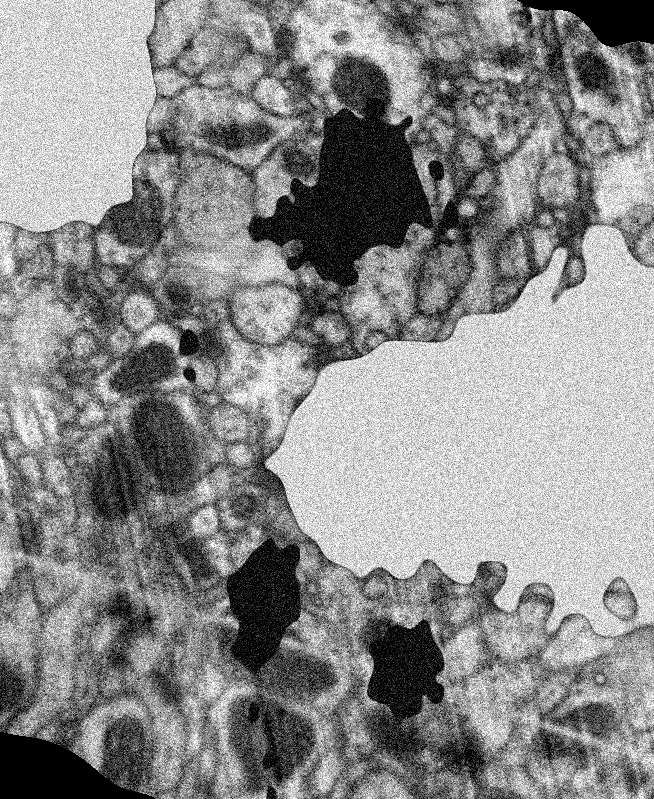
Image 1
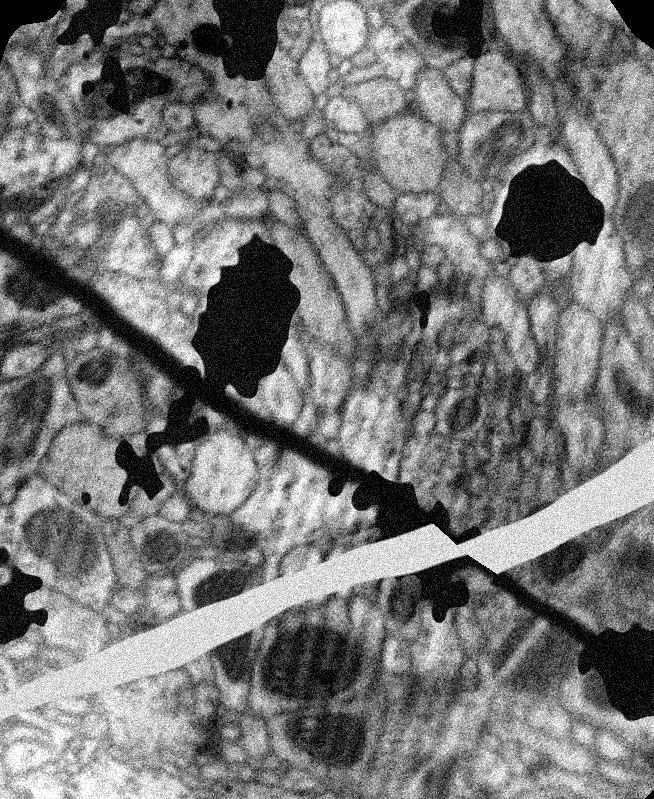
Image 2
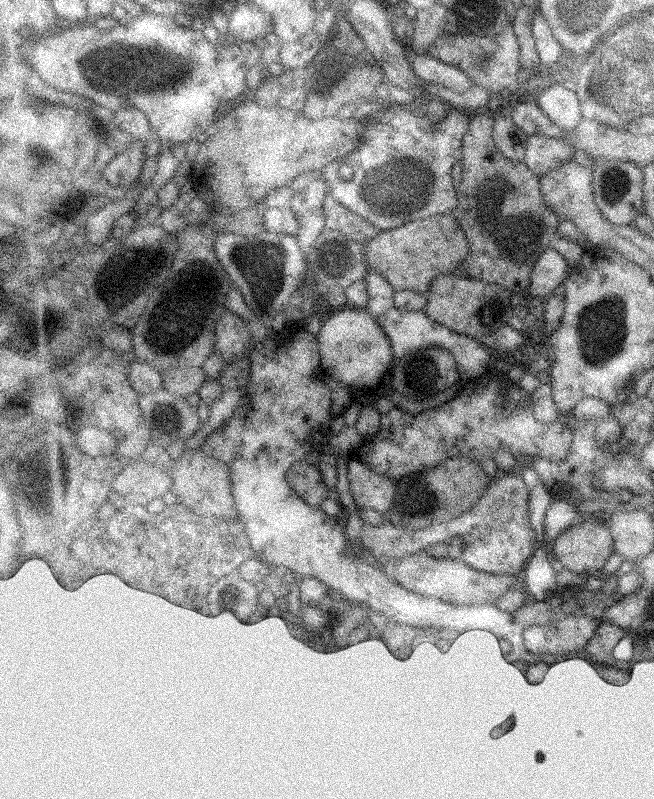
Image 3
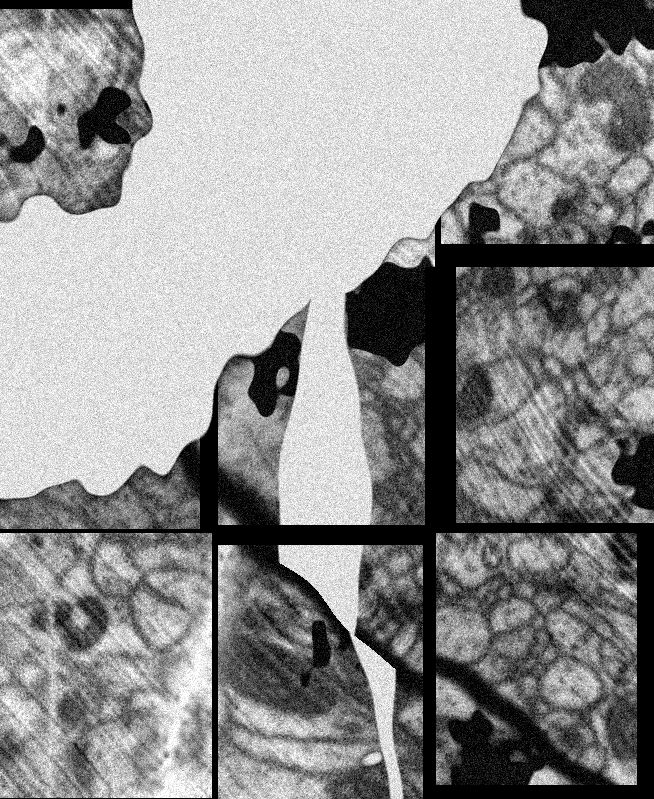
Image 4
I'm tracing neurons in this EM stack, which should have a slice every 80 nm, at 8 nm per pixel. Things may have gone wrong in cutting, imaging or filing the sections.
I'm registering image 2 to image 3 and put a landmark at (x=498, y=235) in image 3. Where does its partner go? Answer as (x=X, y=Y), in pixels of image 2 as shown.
(x=29, y=422)

